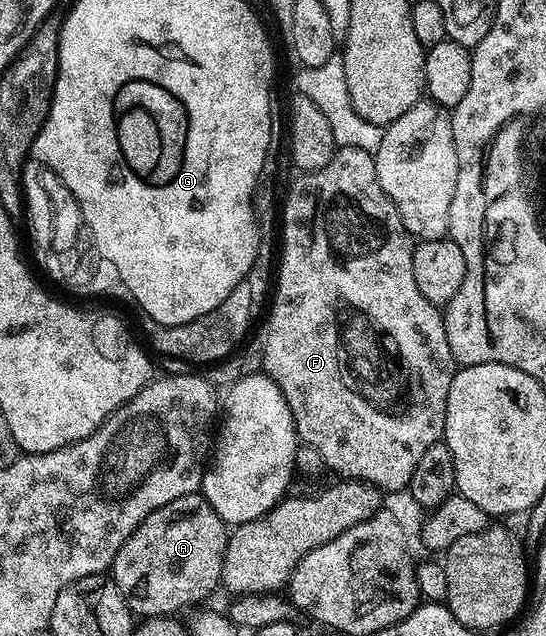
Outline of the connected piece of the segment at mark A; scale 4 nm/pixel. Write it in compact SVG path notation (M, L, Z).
M197 491L190 495L182 495L174 499L174 503L166 503L166 507L158 507L141 525L122 543L118 555L114 555L110 566L110 576L122 591L129 609L141 618L167 618L179 614L179 609L187 605L197 606L198 601L204 601L222 585L222 567L224 552L228 542L229 526L210 507L203 492Z

